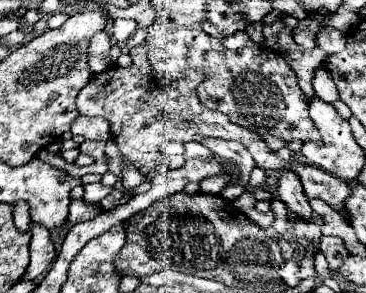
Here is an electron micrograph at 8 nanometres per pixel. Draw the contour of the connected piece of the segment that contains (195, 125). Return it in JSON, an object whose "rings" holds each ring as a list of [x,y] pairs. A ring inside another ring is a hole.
{"rings":[[[138,45],[132,49],[132,65],[130,67],[110,67],[108,71],[94,75],[90,83],[78,95],[78,111],[82,115],[100,115],[110,121],[112,139],[118,145],[122,165],[134,165],[142,175],[148,175],[160,163],[160,145],[164,139],[186,143],[186,141],[202,141],[204,137],[220,137],[220,139],[234,139],[248,147],[250,155],[254,157],[256,165],[266,171],[280,171],[292,169],[298,173],[306,197],[316,197],[328,203],[334,211],[342,211],[348,217],[344,201],[350,197],[350,187],[346,181],[328,175],[326,171],[310,165],[300,165],[296,161],[282,161],[274,157],[270,147],[252,131],[246,131],[234,125],[226,115],[218,111],[210,111],[202,107],[196,97],[196,85],[202,81],[202,71],[188,69],[184,79],[174,81],[170,87],[164,87],[158,79],[150,61],[146,59],[146,47]]]}

